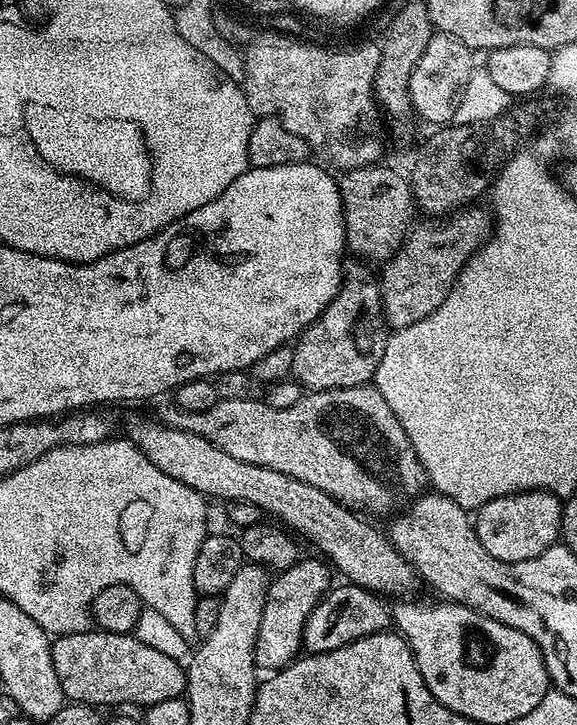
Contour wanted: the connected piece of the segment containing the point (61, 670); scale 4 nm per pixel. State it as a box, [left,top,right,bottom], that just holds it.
[52,630,188,706]

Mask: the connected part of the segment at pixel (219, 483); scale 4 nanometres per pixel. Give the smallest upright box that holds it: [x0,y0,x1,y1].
[126,416,418,598]

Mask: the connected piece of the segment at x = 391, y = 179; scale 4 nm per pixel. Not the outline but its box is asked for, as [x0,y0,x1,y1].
[338,167,418,262]

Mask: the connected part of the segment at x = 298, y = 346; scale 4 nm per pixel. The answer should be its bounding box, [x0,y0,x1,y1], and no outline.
[292,263,390,392]

